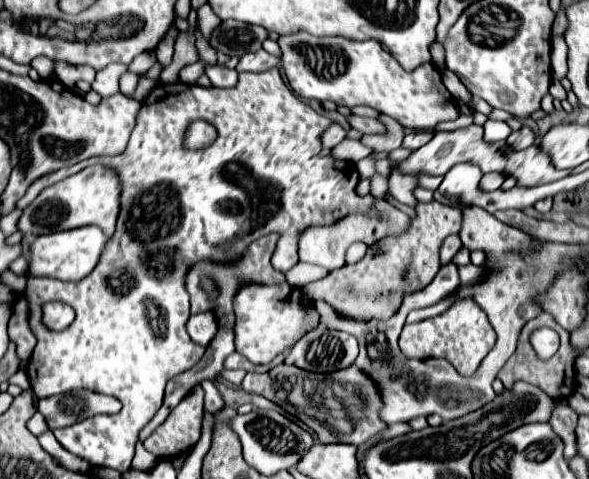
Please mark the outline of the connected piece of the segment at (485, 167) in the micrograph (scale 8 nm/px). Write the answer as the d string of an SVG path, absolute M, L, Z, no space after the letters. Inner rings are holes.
M469 125L457 131L449 131L449 133L435 133L435 137L418 150L412 152L405 161L399 161L397 165L391 165L393 169L399 169L403 175L416 176L418 173L428 173L439 176L439 167L453 167L457 163L469 161L475 163L477 167L481 167L483 173L489 171L499 171L505 176L514 177L517 180L517 186L535 187L543 185L543 183L551 183L557 181L561 177L565 177L569 171L557 171L553 167L553 163L549 161L549 157L537 147L531 147L533 151L527 151L527 148L521 151L513 151L507 143L497 141L497 143L487 143L483 141L483 127L479 125Z

